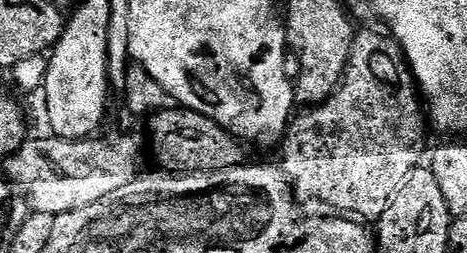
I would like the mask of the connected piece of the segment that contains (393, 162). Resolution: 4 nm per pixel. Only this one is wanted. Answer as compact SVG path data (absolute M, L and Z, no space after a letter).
M358 30L353 37L353 48L351 49L351 57L345 70L345 76L342 77L340 85L337 86L337 91L329 99L326 99L324 103L310 106L306 111L309 111L306 115L299 116L300 114L298 114L290 122L287 134L283 139L286 155L286 159L283 160L283 166L285 175L292 181L294 192L302 200L314 199L315 202L322 203L325 206L322 208L342 217L352 217L358 221L370 221L369 219L380 221L383 213L387 213L387 209L394 197L405 188L405 184L413 176L413 172L422 166L421 154L425 151L425 127L427 131L427 115L423 110L423 99L419 94L417 80L414 79L413 72L409 69L409 60L405 58L405 53L401 50L401 46L397 44L396 39L385 33L380 35L377 31Z

